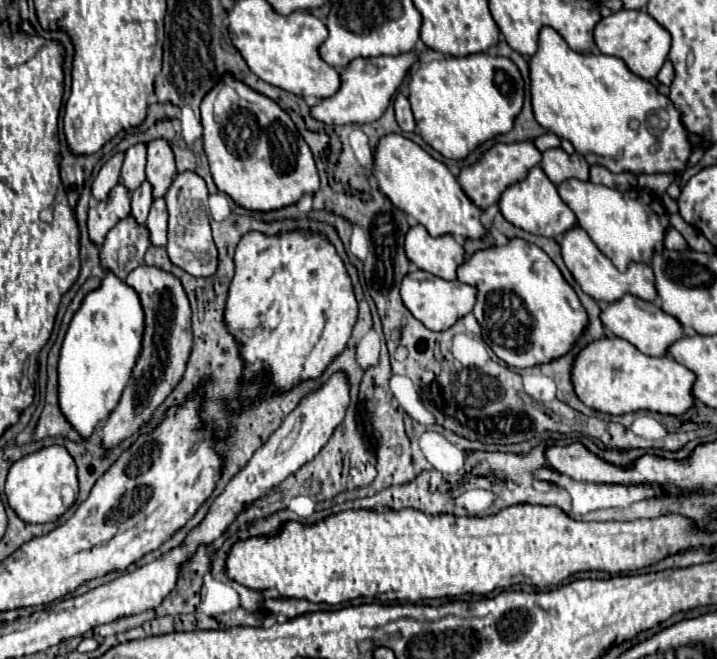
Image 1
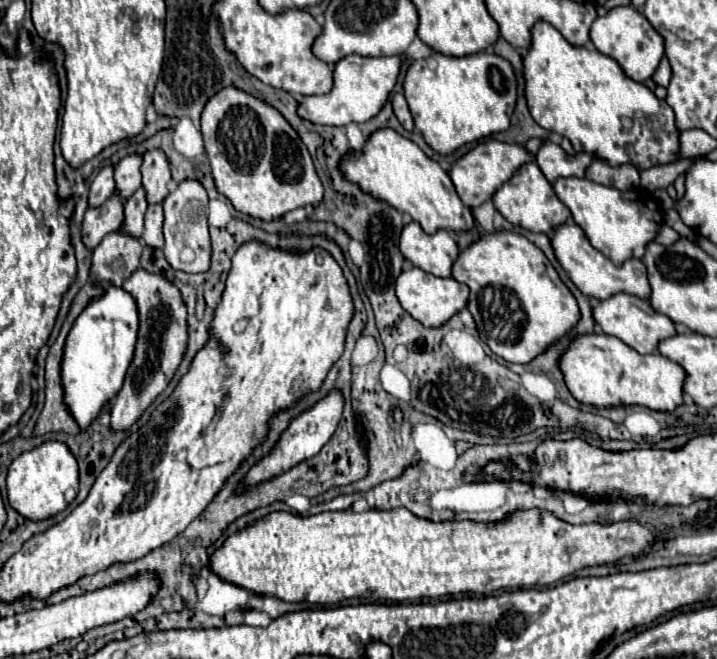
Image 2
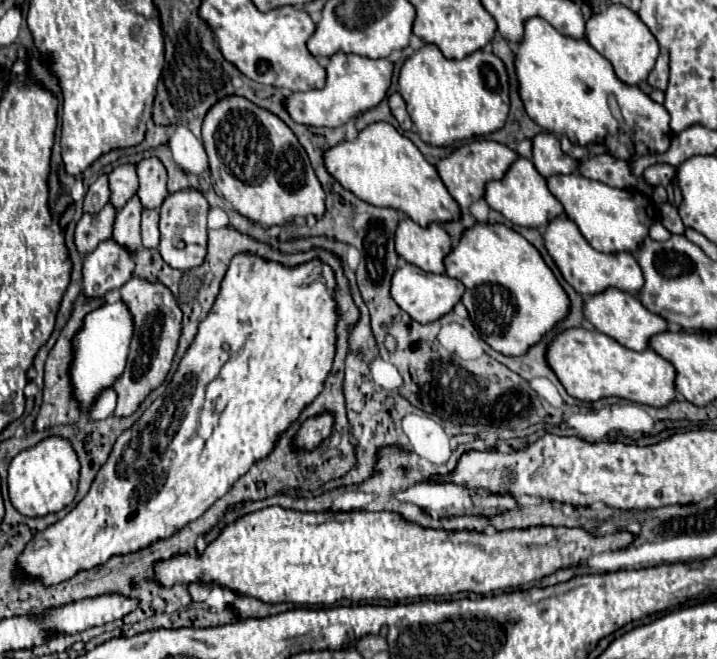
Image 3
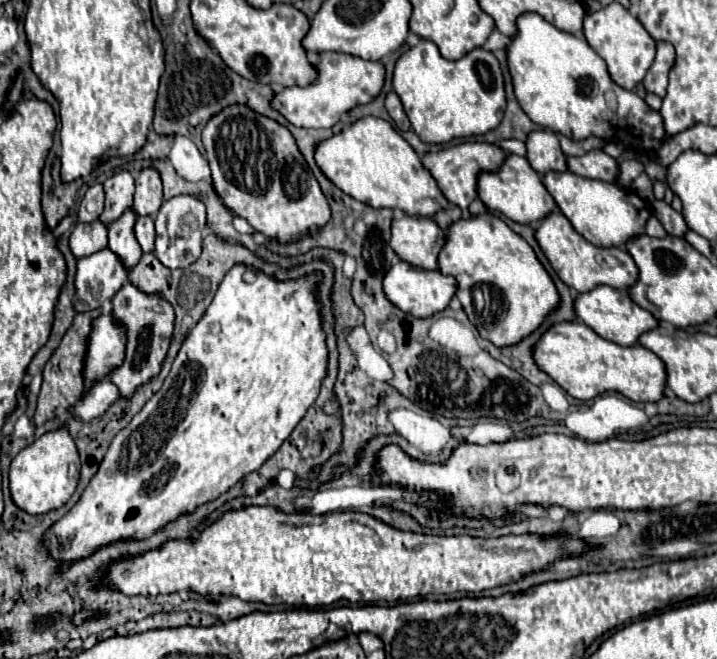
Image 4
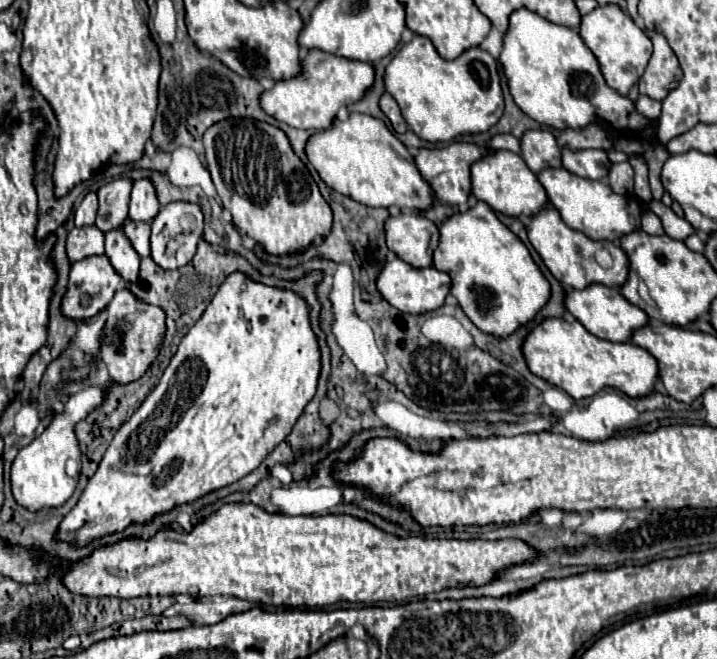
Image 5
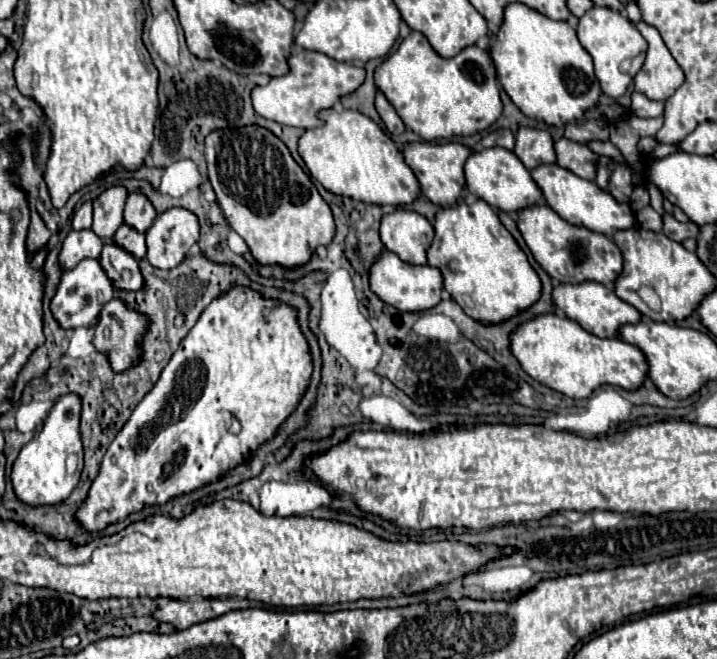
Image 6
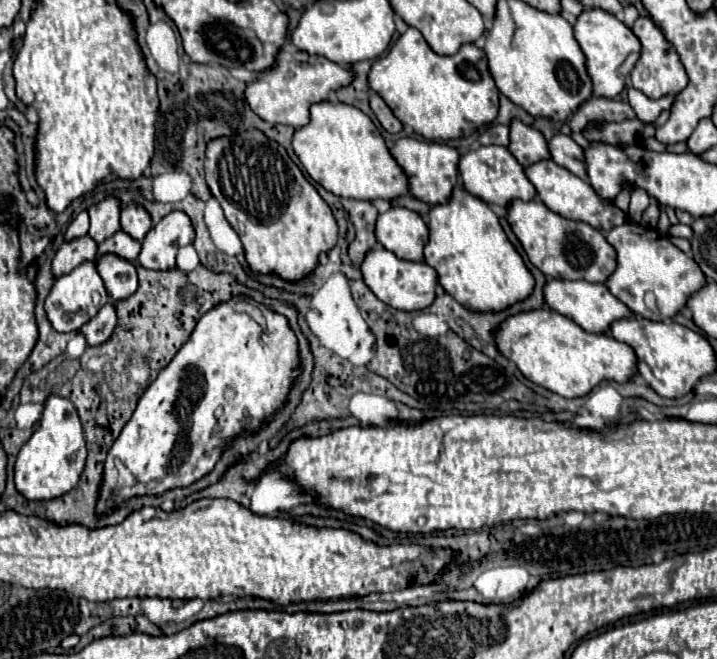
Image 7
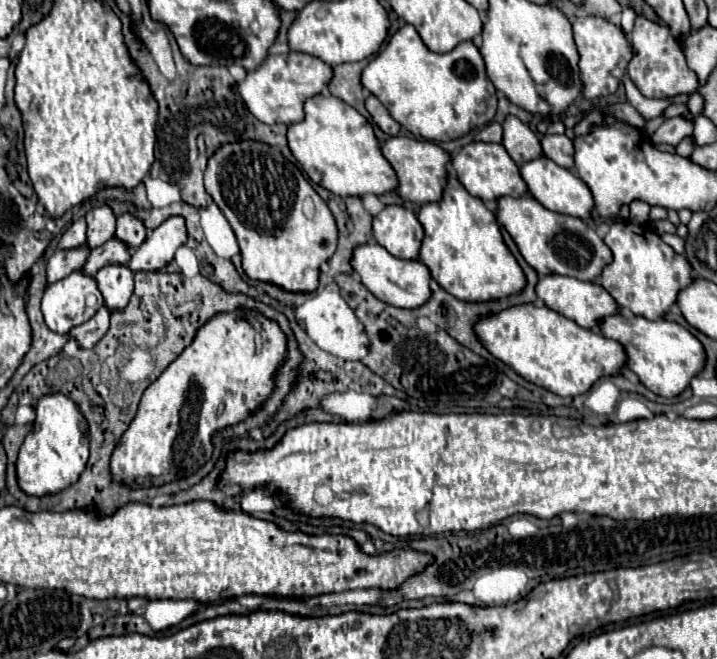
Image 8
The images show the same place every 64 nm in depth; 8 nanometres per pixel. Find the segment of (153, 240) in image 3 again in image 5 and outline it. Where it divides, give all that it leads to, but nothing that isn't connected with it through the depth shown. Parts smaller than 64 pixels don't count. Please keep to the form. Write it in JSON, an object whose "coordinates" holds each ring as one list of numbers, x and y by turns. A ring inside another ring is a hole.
{"coordinates":[[126,220,122,224,122,234,128,238,132,248,138,252,138,256,150,256,150,244,148,244,148,228,150,224,136,224,132,220]]}

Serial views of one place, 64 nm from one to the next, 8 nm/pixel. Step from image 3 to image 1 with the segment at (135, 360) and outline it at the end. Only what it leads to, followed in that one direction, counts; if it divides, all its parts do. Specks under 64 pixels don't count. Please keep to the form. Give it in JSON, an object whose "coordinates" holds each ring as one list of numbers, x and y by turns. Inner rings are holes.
{"coordinates":[[138,266,134,268,126,284,136,290,142,310,144,310,144,338,142,338,142,350,136,360,136,366,132,370,132,376,120,396,118,406,110,414,104,432,104,448,112,448,120,444,124,438,132,436,140,426,144,426,152,412,162,404,162,400,172,392,172,388,180,382,186,360,190,356,192,348,192,328,190,328,190,304,186,298,186,292,176,276,168,272,160,272,152,266]]}

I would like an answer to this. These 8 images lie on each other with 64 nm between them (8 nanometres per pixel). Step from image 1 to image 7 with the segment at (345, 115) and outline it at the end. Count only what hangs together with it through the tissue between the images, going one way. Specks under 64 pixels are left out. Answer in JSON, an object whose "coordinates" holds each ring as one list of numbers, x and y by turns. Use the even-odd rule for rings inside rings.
{"coordinates":[[280,52,274,66,258,72,258,80,246,84,246,100,254,114,272,124,304,126,308,122,308,108,314,102,328,100,328,92,352,82,352,72,342,68,324,56,312,56,308,52]]}

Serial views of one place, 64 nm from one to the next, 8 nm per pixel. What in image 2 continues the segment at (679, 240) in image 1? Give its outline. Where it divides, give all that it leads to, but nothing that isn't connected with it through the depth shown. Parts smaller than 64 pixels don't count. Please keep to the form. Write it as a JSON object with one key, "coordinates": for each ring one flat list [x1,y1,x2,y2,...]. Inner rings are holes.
{"coordinates":[[662,224,660,226,660,230,658,230,658,234,656,234,656,242,658,244,672,244,672,240,678,240,680,236,670,228,670,226,666,226,666,224]]}

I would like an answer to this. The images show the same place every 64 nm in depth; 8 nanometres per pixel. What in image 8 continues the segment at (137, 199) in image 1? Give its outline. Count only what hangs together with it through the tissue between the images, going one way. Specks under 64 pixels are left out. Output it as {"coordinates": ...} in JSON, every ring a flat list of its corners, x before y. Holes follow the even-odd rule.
{"coordinates":[[108,266,96,274,96,284,102,292,104,306,110,312,122,310,132,296,134,274,128,272,126,266]]}

